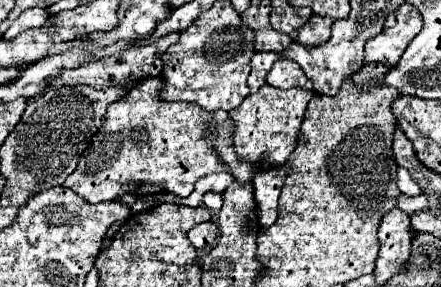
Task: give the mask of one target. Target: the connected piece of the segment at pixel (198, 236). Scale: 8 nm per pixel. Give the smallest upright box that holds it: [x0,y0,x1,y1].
[188,222,218,248]

